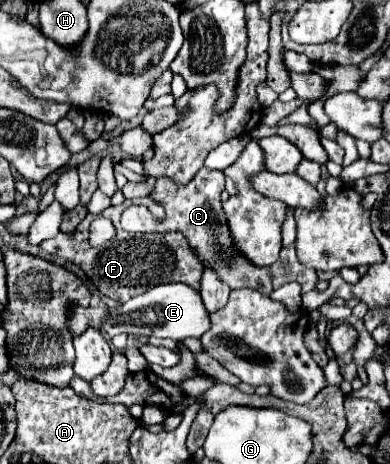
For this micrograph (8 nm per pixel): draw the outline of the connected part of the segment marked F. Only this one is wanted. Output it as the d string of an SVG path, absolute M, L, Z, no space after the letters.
M108 207L100 215L110 219L116 227L116 237L100 247L92 247L88 243L88 221L94 221L96 215L88 213L74 233L60 233L54 239L42 241L40 249L44 249L50 255L62 257L78 267L88 275L90 283L108 299L114 299L118 303L126 303L128 299L136 297L138 293L144 293L146 289L160 285L160 283L174 283L182 281L190 287L198 289L198 279L202 277L202 267L198 261L198 255L190 247L188 239L176 231L176 233L142 233L142 235L130 235L120 227L120 213L122 207Z

